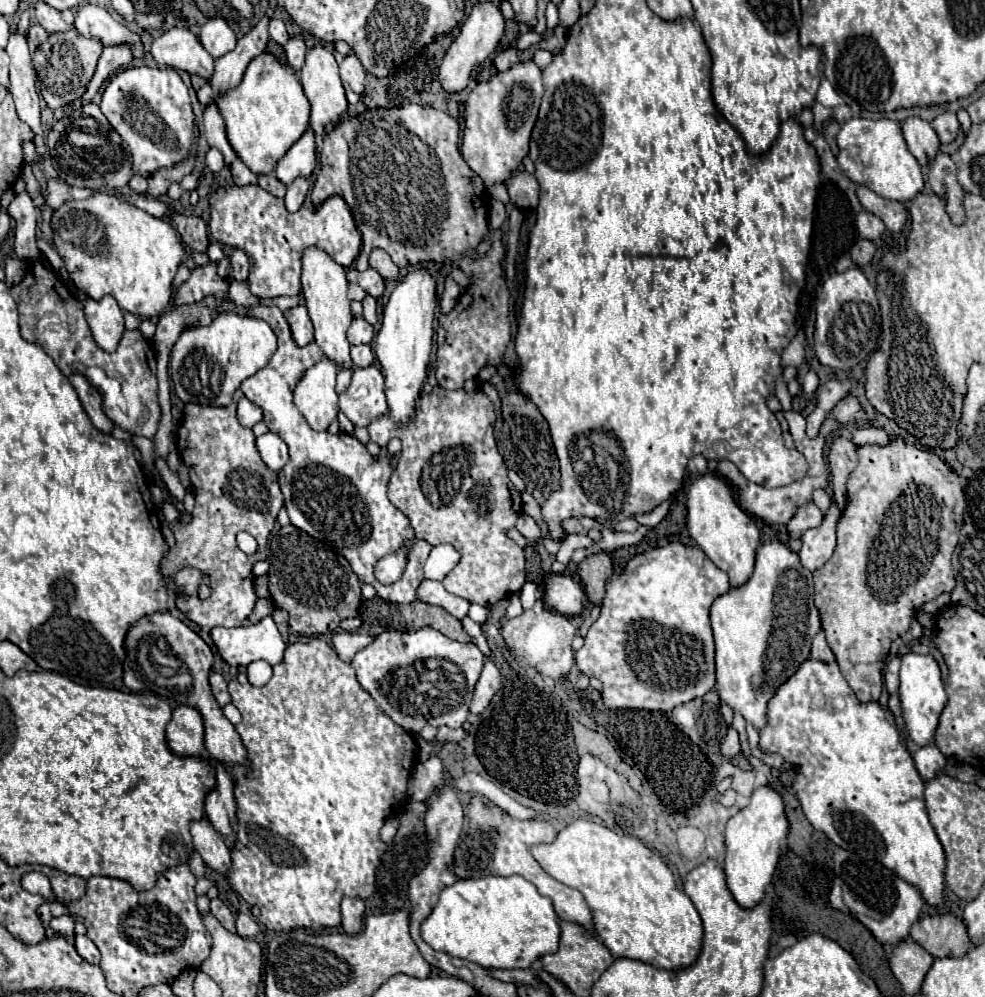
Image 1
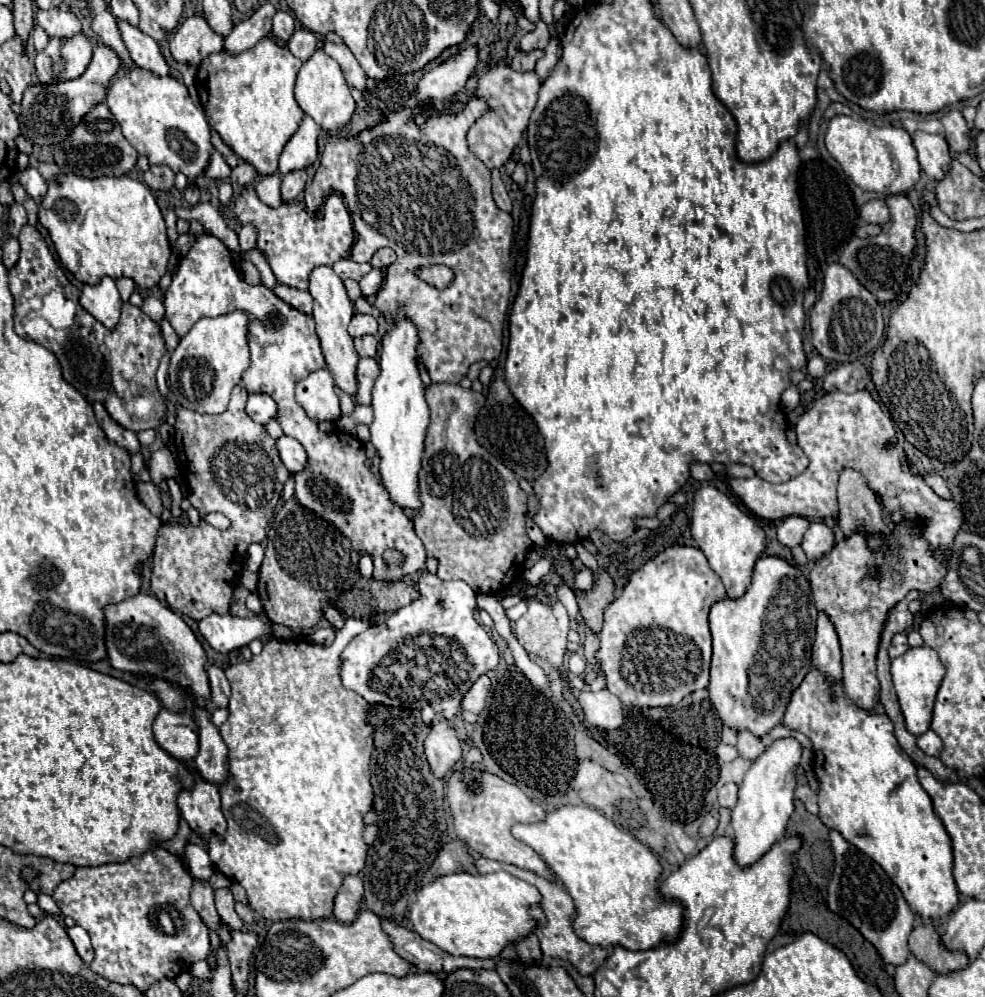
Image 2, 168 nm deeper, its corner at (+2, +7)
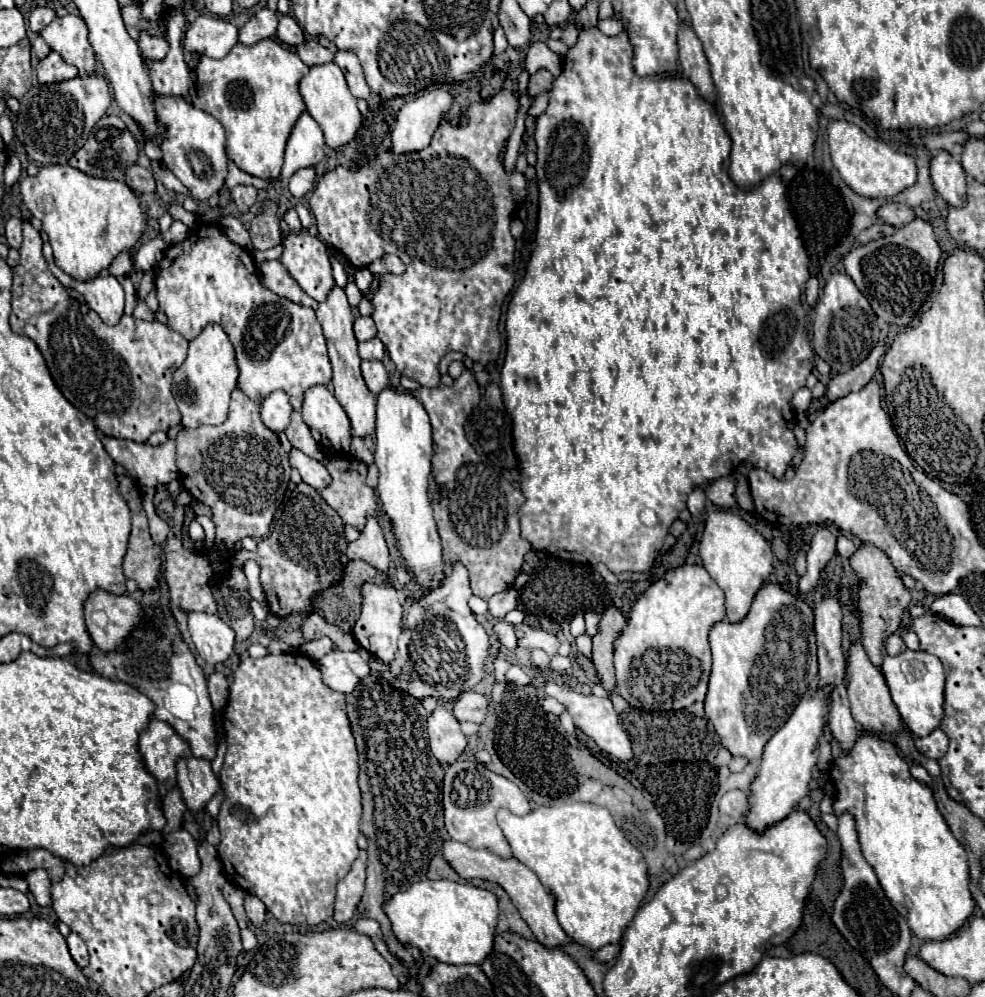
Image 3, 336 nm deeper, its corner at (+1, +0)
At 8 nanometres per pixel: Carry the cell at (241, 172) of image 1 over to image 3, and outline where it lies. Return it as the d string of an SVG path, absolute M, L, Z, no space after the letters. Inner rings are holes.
M238 185L238 187L230 189L230 193L240 211L250 209L250 205L256 201L256 187L250 187L250 185Z

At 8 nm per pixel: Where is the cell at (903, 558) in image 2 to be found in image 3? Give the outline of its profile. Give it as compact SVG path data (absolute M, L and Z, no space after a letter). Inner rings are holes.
M852 641L850 649L848 649L846 675L848 675L848 701L850 701L854 721L872 733L896 733L896 731L900 731L900 727L902 727L900 713L890 697L888 685L886 685L882 673L870 663L868 655L864 653L862 643L858 643L858 641Z

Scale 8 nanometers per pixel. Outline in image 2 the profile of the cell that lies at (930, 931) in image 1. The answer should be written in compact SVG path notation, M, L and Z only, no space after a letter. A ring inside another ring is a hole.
M919 926L909 936L911 954L927 964L935 974L947 974L967 968L969 958L963 952L949 952L941 946L939 934L933 926Z

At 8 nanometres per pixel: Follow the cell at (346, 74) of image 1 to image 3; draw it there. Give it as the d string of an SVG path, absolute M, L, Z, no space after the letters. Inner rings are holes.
M338 51L336 57L334 57L334 63L342 69L352 95L358 97L358 99L368 101L370 99L370 87L366 85L366 79L364 79L358 57L354 53L350 53L350 51Z

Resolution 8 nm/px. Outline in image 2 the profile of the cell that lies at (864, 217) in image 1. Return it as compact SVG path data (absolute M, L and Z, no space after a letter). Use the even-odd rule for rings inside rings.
M869 200L861 206L861 218L869 224L885 224L889 220L889 208L885 200Z

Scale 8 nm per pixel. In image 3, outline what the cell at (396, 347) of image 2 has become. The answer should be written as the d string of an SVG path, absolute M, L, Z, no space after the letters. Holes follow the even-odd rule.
M386 387L376 397L376 451L374 463L380 469L378 495L384 513L392 519L392 529L402 557L416 575L416 583L434 589L442 581L442 547L426 495L430 457L432 457L432 425L422 403L412 393L398 393Z

